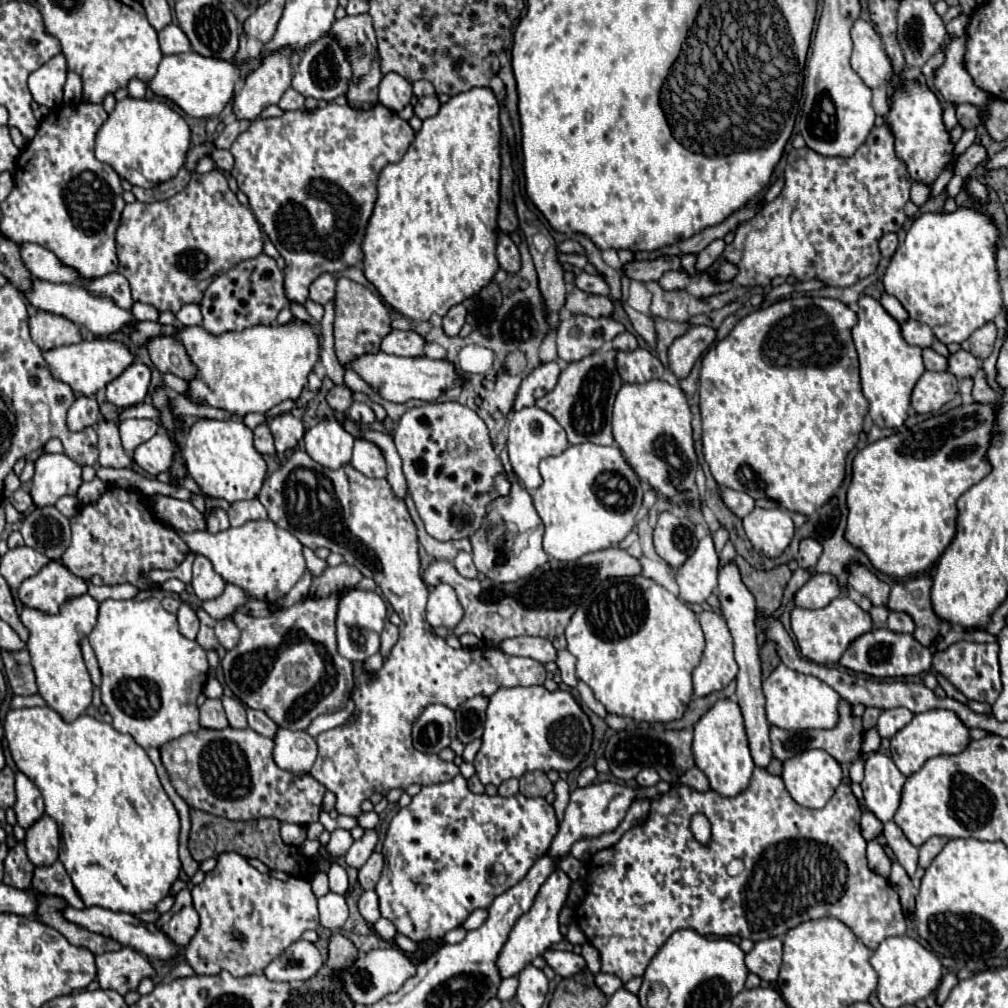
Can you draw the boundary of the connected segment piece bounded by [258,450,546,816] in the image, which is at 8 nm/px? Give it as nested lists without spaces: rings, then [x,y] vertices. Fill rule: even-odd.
[[[296,450],[282,468],[272,472],[258,494],[258,500],[270,512],[270,520],[294,534],[304,546],[316,550],[320,546],[336,552],[348,560],[348,566],[358,568],[360,572],[368,572],[374,582],[382,588],[384,598],[402,618],[400,638],[392,652],[388,654],[382,670],[368,674],[366,686],[354,688],[354,714],[340,726],[322,732],[316,736],[318,758],[312,768],[312,778],[318,780],[326,790],[336,794],[336,812],[338,814],[360,814],[360,804],[370,798],[374,792],[386,796],[392,788],[406,790],[410,784],[430,786],[438,782],[448,782],[460,774],[454,762],[444,762],[436,754],[422,754],[414,750],[412,744],[412,726],[422,714],[422,710],[430,704],[444,704],[448,708],[458,708],[464,700],[476,694],[494,694],[498,688],[514,688],[514,686],[542,686],[546,680],[546,668],[542,662],[532,658],[508,656],[496,648],[478,646],[472,650],[460,648],[454,650],[448,642],[434,634],[432,626],[426,622],[426,600],[428,586],[420,574],[420,556],[418,556],[418,534],[416,526],[408,514],[408,508],[402,498],[398,498],[386,480],[366,478],[352,464],[340,466],[338,470],[324,468],[316,464],[304,450]]]

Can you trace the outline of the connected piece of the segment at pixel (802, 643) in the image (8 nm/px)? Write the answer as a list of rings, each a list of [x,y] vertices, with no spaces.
[[[842,596],[832,600],[826,608],[808,610],[808,608],[794,608],[792,610],[792,630],[796,634],[798,646],[802,654],[816,662],[816,664],[838,664],[850,642],[860,638],[862,634],[868,634],[874,630],[872,618],[868,612],[864,612],[852,598]]]

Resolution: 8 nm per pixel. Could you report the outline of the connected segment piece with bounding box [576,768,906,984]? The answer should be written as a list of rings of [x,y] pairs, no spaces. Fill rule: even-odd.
[[[762,768],[754,770],[750,786],[742,794],[738,794],[734,798],[724,798],[724,796],[720,796],[714,790],[708,790],[708,792],[702,794],[702,792],[696,792],[696,790],[692,790],[688,786],[670,788],[668,794],[664,794],[660,800],[654,800],[650,804],[650,814],[648,814],[648,820],[644,824],[630,828],[614,846],[596,852],[590,858],[590,862],[586,864],[588,886],[586,886],[584,900],[578,906],[578,910],[576,910],[576,922],[578,922],[580,930],[586,934],[588,942],[600,952],[600,960],[602,960],[600,972],[614,974],[624,984],[630,978],[634,978],[634,976],[642,976],[646,972],[650,960],[654,958],[654,954],[662,948],[662,944],[666,942],[666,938],[670,938],[670,934],[674,934],[676,930],[694,930],[694,932],[702,934],[702,936],[710,936],[710,934],[714,934],[714,936],[740,936],[740,938],[750,938],[750,940],[758,942],[758,940],[766,940],[766,938],[784,938],[790,928],[794,928],[794,926],[798,926],[802,922],[832,916],[832,918],[842,920],[870,950],[876,950],[878,944],[884,938],[902,936],[906,932],[906,918],[902,914],[898,892],[892,888],[892,884],[886,878],[882,878],[880,874],[874,874],[868,868],[868,864],[866,864],[866,840],[860,834],[860,816],[862,816],[862,812],[860,812],[858,800],[852,794],[852,790],[850,790],[848,784],[840,784],[838,790],[836,790],[836,794],[830,798],[830,802],[824,808],[810,810],[810,808],[804,808],[804,806],[796,804],[790,798],[790,794],[788,794],[788,790],[786,790],[786,786],[784,786],[784,782],[782,782],[780,776],[772,776],[766,770],[762,770]],[[696,812],[706,814],[706,818],[712,824],[712,838],[710,838],[708,844],[696,842],[696,838],[694,838],[694,834],[690,830],[690,818]],[[736,858],[744,862],[744,870],[738,876],[728,876],[726,866],[732,860],[736,860]]]

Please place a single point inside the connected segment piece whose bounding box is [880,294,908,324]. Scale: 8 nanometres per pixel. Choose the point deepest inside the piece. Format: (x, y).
(895, 309)

